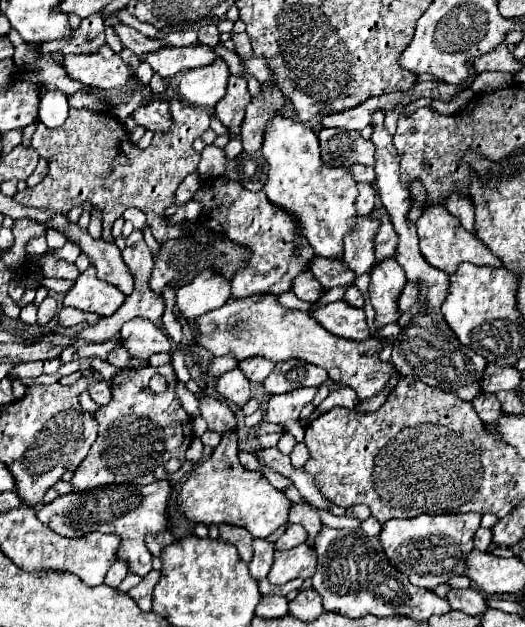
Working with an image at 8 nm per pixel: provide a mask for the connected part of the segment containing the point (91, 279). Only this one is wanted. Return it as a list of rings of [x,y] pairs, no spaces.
[[[89,265],[89,269],[77,277],[73,289],[65,295],[63,305],[109,317],[121,307],[123,301],[125,295],[117,287],[101,281],[97,271]]]

